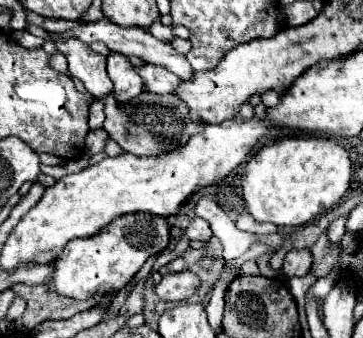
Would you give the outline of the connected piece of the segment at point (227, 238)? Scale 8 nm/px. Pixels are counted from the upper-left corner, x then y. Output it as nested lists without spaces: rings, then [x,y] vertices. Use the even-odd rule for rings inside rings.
[[[206,195],[196,201],[194,213],[210,223],[214,235],[222,241],[224,259],[226,259],[226,261],[232,261],[232,259],[240,257],[240,255],[242,255],[252,243],[256,243],[256,241],[266,243],[266,245],[272,247],[274,251],[278,251],[280,245],[282,245],[282,237],[280,237],[278,233],[274,233],[274,235],[264,235],[264,237],[254,237],[254,235],[250,235],[250,233],[240,231],[240,229],[230,221],[230,217],[228,217],[210,197],[206,197]]]

